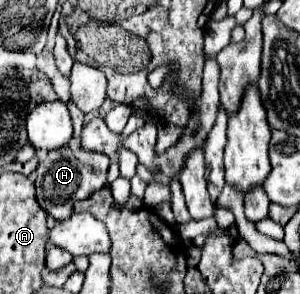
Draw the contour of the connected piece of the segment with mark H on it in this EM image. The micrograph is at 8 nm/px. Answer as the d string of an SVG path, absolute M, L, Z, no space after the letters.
M69 146L57 148L57 150L49 150L45 160L39 162L37 166L37 180L35 180L35 188L37 188L37 202L39 206L53 216L57 222L67 220L73 214L73 204L79 198L91 196L95 190L101 190L107 182L107 170L109 170L109 156L105 154L95 154L89 150L71 150Z

